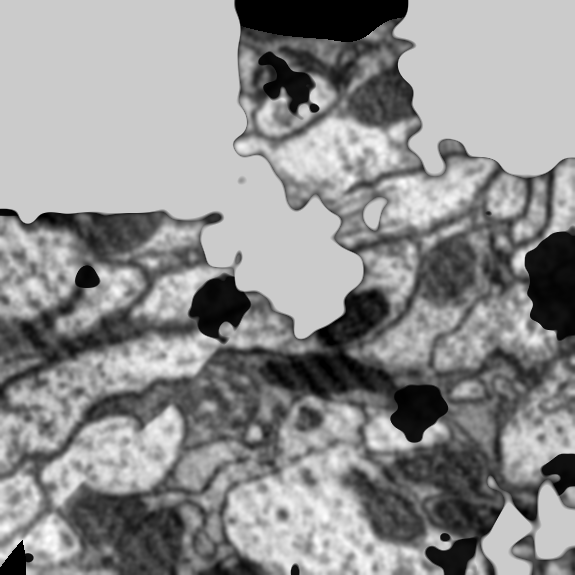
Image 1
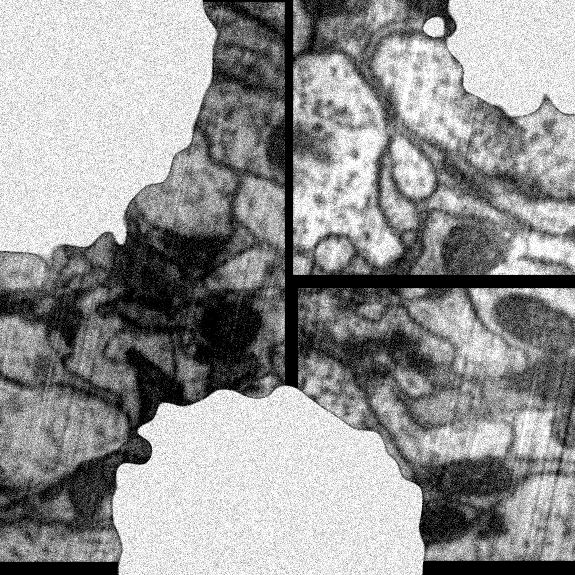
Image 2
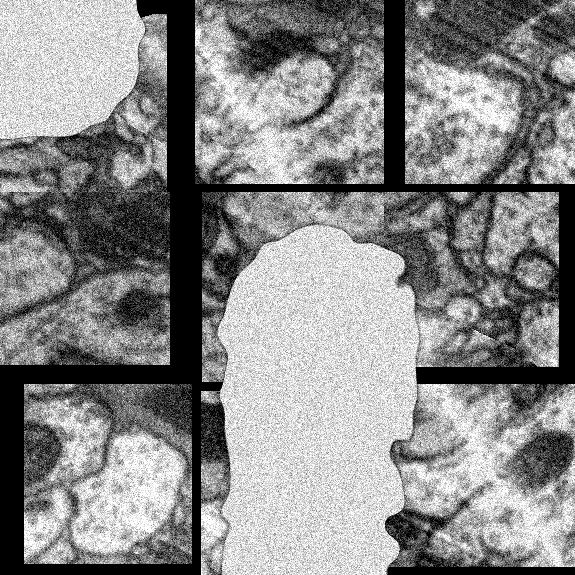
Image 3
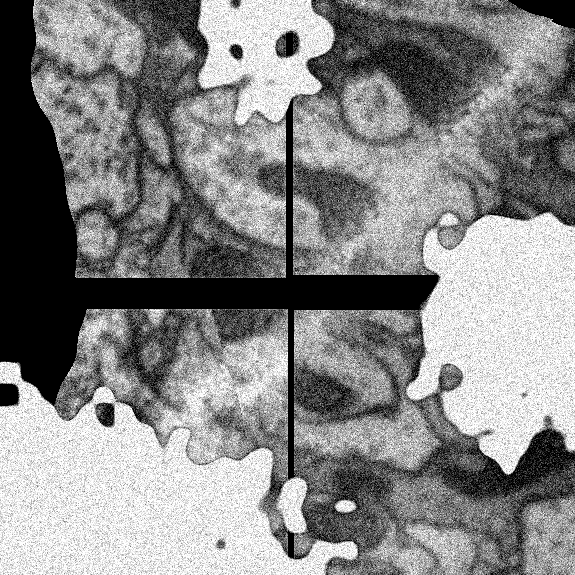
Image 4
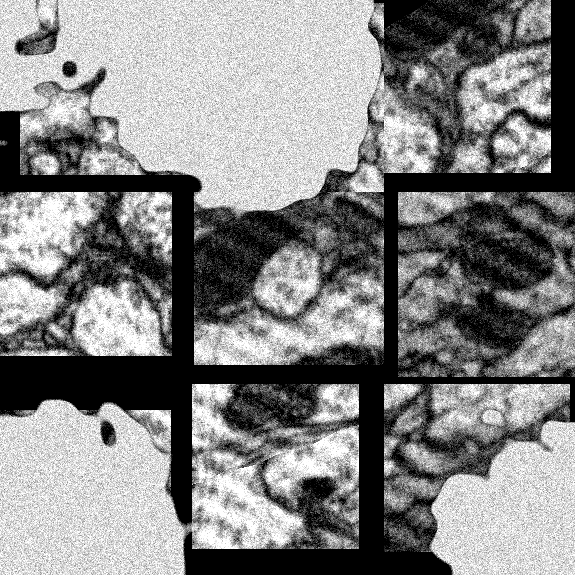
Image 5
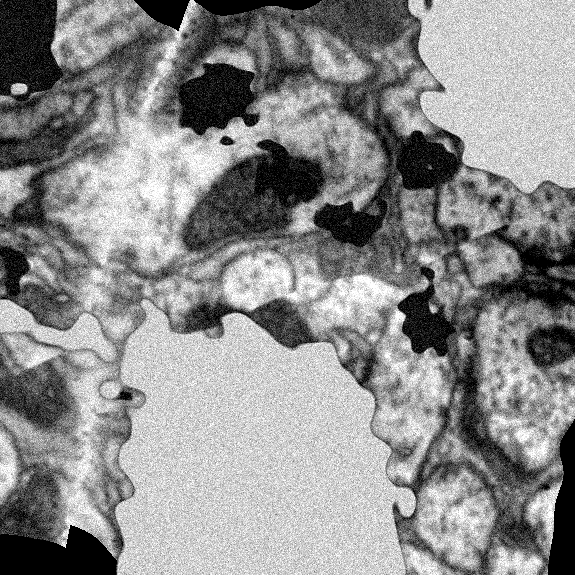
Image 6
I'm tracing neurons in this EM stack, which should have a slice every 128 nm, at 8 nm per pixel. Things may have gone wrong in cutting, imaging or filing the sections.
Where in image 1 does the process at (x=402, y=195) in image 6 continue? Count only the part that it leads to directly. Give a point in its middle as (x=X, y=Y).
(x=527, y=228)

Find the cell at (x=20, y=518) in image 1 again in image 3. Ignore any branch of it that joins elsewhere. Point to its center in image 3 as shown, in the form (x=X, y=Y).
(x=31, y=525)

